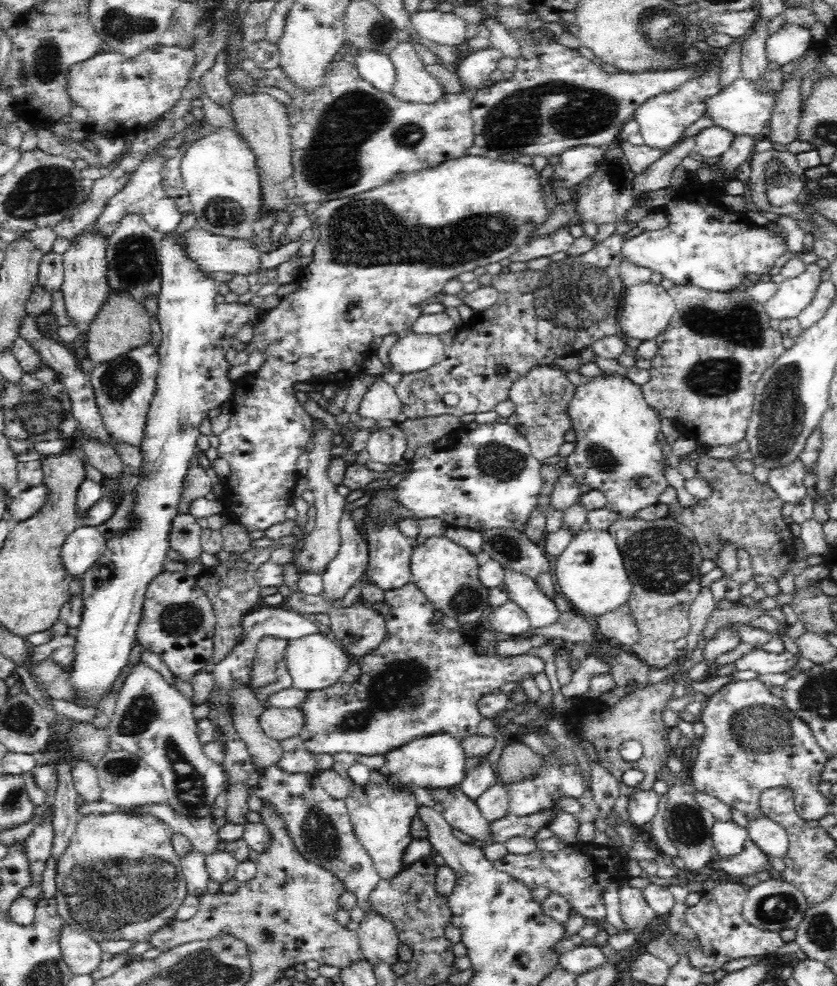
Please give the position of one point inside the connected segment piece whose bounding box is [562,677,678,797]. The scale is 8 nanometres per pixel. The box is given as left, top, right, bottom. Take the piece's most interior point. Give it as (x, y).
(638, 716)

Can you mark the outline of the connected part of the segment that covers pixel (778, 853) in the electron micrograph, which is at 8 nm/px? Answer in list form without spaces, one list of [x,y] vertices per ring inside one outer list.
[[[769,817],[748,819],[747,827],[751,839],[770,859],[779,863],[789,850],[788,834]]]

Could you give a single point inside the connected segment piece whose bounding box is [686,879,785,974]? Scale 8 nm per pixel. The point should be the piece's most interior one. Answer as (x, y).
(717, 918)

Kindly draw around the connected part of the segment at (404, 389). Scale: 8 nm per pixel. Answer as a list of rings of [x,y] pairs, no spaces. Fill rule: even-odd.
[[[613,234],[601,243],[595,243],[587,253],[552,261],[542,270],[525,269],[494,275],[491,285],[499,292],[498,300],[488,310],[476,312],[471,320],[463,323],[452,344],[445,348],[445,359],[440,365],[404,375],[396,386],[395,392],[402,405],[401,418],[441,414],[461,417],[490,412],[500,402],[510,399],[509,389],[532,368],[556,366],[554,361],[558,358],[578,357],[582,349],[590,347],[596,340],[616,336],[619,330],[617,318],[604,320],[604,316],[618,307],[626,288],[618,271],[620,262],[624,261],[620,249],[624,241],[623,234]],[[568,314],[576,316],[570,320]],[[592,314],[594,322],[604,320],[594,334],[592,328],[554,328],[554,336],[550,334],[550,322],[556,326],[568,326],[564,322],[580,322]],[[501,366],[507,368],[505,376],[498,374]],[[448,393],[460,397],[458,406],[446,406],[443,398]]]

